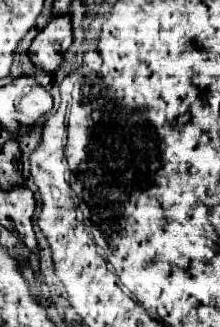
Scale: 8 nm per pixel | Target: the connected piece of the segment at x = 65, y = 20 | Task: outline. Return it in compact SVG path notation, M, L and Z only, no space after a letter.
M56 17L52 19L32 41L28 57L34 63L34 67L46 71L46 73L56 73L62 63L68 47L72 45L72 27L70 27L70 17Z

